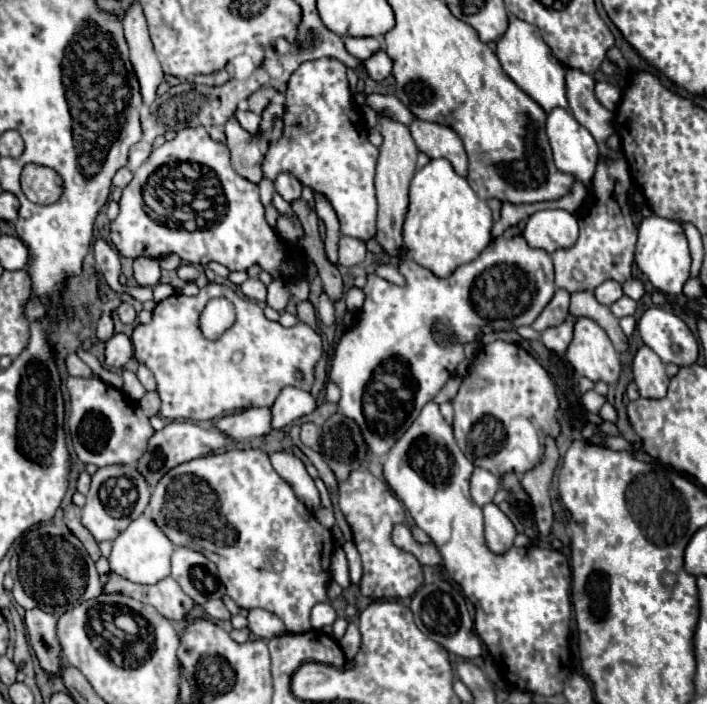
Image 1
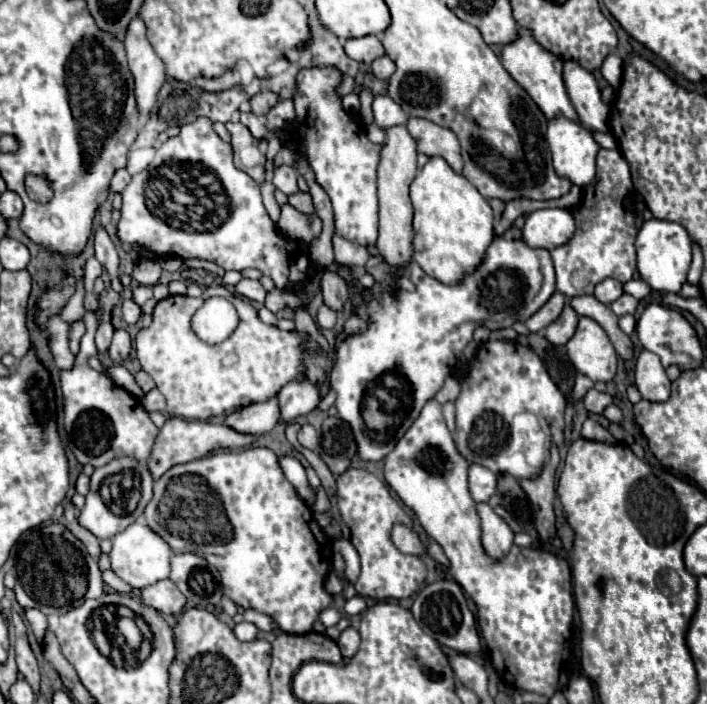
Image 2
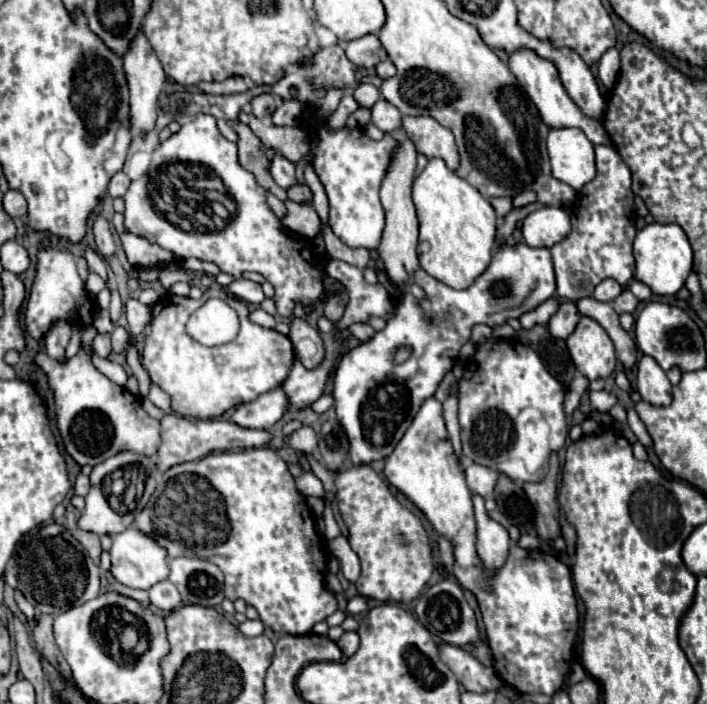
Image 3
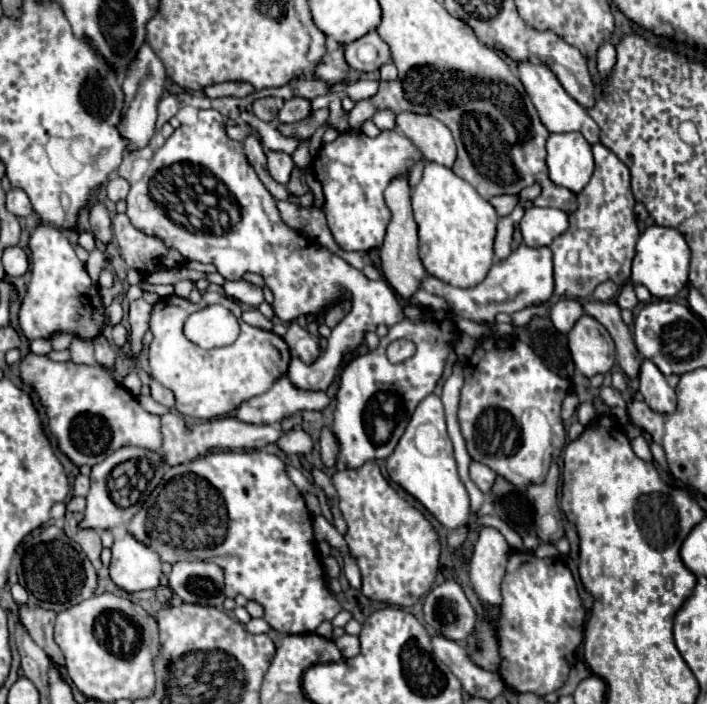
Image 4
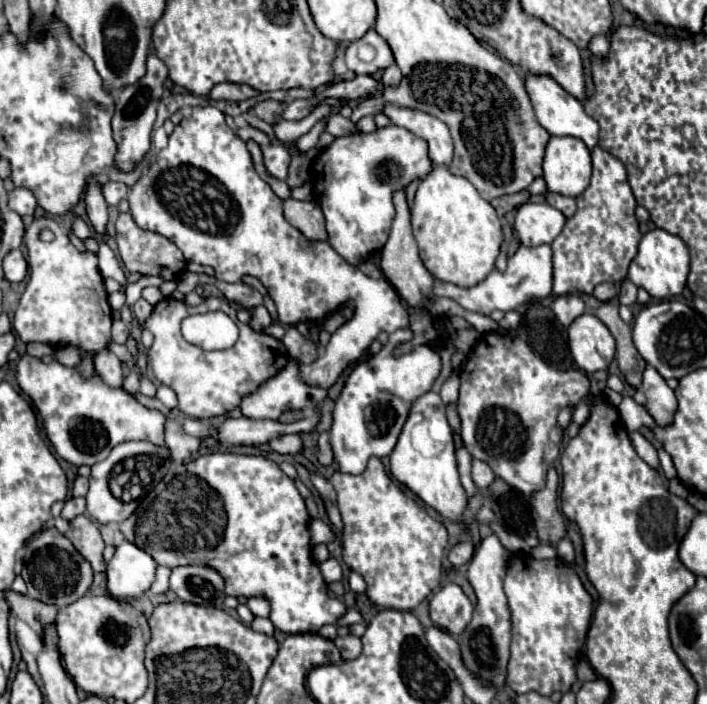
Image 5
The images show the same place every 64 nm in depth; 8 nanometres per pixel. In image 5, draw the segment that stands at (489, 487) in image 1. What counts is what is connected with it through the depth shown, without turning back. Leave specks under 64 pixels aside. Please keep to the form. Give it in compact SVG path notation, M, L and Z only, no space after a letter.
M472 460L472 480L474 484L478 486L480 492L488 490L488 486L494 482L494 472L492 468L486 464L486 462L480 462L480 460Z

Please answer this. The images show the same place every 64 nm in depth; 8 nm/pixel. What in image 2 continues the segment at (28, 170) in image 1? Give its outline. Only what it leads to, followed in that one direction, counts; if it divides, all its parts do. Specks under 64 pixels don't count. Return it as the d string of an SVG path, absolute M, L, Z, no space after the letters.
M26 174L26 192L28 192L28 196L32 198L32 200L36 200L36 202L48 202L50 198L52 198L52 194L54 194L54 190L52 190L52 186L50 186L50 182L46 180L46 178L42 178L42 176L38 176L38 174Z

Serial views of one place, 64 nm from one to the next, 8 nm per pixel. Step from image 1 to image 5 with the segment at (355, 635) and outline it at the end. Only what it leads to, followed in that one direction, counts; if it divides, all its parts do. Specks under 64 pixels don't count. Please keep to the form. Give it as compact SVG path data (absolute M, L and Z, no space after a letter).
M348 634L348 636L344 636L344 638L338 636L338 638L334 640L334 644L336 644L336 648L340 650L340 654L342 654L344 660L352 660L352 658L358 658L358 656L360 656L362 644L360 644L360 638L358 638L358 636L352 636L352 634Z

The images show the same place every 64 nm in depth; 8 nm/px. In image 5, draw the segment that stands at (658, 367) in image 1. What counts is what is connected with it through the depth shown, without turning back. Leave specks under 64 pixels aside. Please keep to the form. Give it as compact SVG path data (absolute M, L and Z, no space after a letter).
M646 366L640 390L644 392L644 396L648 400L646 408L652 414L652 418L656 420L656 424L660 424L660 426L670 424L674 418L674 412L678 408L678 402L676 402L674 390L666 384L666 380L660 374L656 374L656 368Z

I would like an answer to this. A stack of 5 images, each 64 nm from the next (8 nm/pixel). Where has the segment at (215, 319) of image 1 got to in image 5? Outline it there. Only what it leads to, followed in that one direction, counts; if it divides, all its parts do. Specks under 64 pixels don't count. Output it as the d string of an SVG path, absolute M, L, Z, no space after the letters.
M222 310L188 316L182 322L184 338L200 348L228 348L238 338L238 326Z

